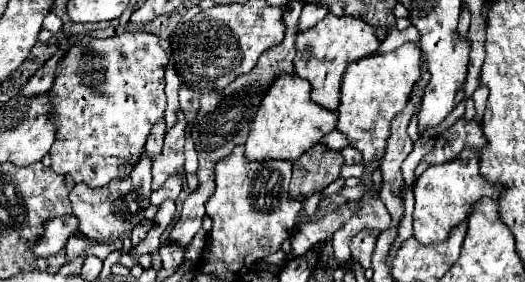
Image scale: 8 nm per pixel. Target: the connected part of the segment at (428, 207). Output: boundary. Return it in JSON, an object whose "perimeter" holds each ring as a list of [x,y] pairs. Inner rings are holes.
{"perimeter":[[[463,151],[459,161],[433,165],[415,181],[415,211],[413,211],[413,229],[415,239],[421,245],[443,243],[451,229],[463,223],[471,211],[471,205],[481,197],[495,197],[497,187],[487,183],[479,173],[479,157],[471,151]]]}

